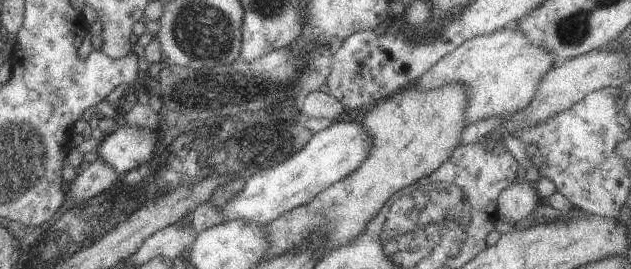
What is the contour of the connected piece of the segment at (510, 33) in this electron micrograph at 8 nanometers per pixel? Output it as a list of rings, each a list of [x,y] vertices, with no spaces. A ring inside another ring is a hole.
[[[503,27],[488,35],[466,40],[453,52],[438,60],[420,76],[415,88],[434,89],[451,83],[463,83],[468,88],[466,124],[490,116],[502,117],[529,106],[538,91],[543,76],[561,62],[547,47],[531,42],[517,27]]]

